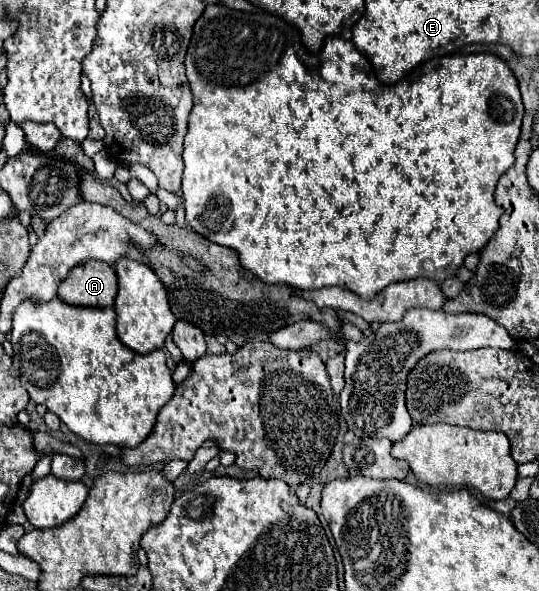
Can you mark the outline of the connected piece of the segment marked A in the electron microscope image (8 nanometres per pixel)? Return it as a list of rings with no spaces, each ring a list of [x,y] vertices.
[[[85,261],[83,265],[75,265],[71,273],[61,281],[57,289],[57,297],[69,305],[81,307],[113,307],[117,295],[117,275],[111,265],[103,265],[103,261]]]

